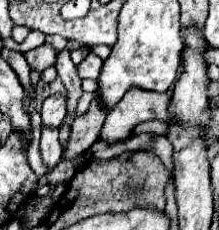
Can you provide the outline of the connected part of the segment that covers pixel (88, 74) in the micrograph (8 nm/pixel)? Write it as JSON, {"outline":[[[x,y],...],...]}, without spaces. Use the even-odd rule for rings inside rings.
{"outline":[[[89,54],[87,58],[83,58],[83,62],[77,66],[77,72],[81,78],[99,78],[103,60],[95,54]]]}

